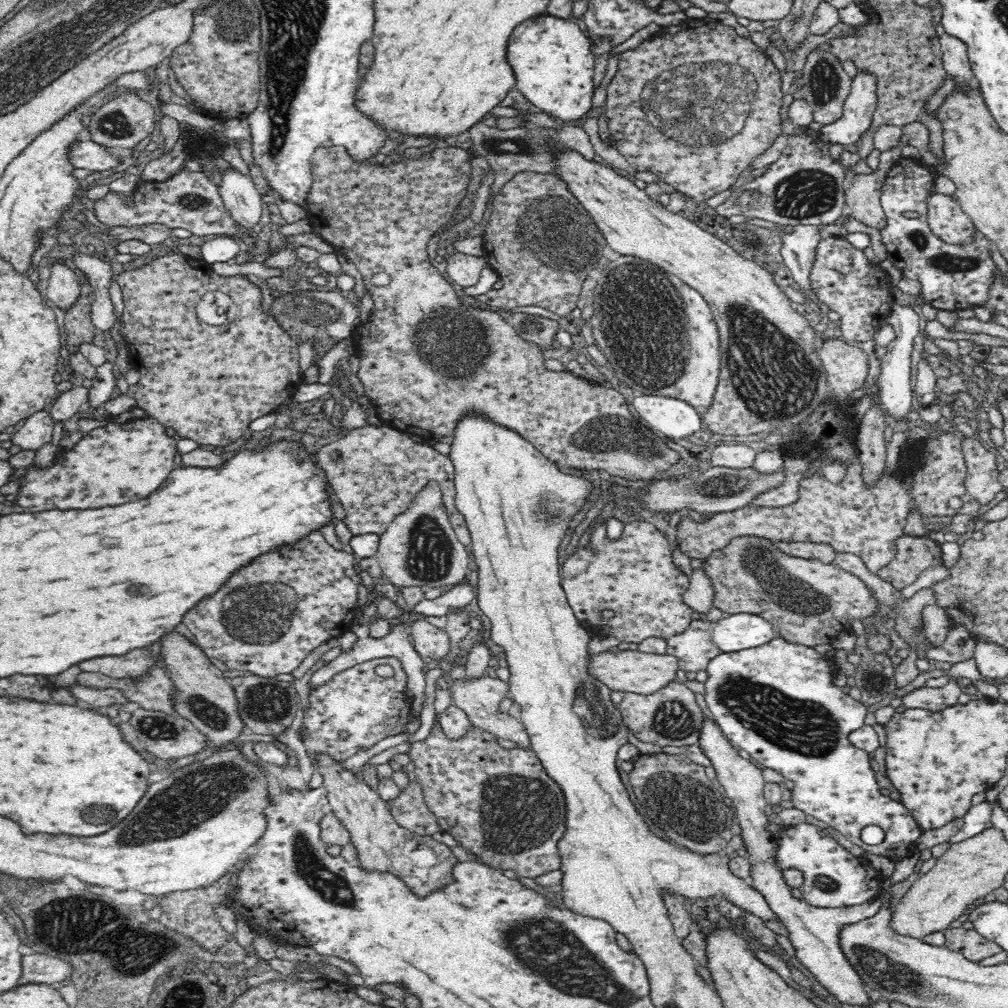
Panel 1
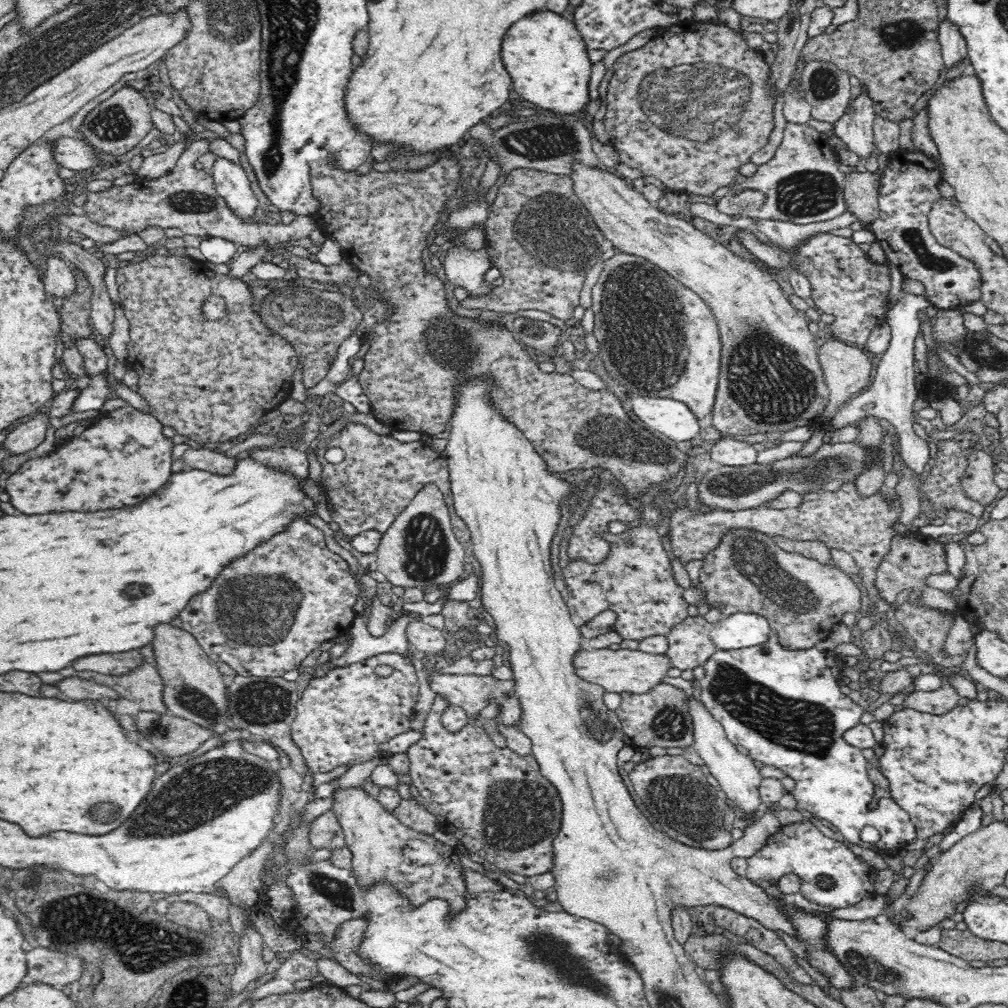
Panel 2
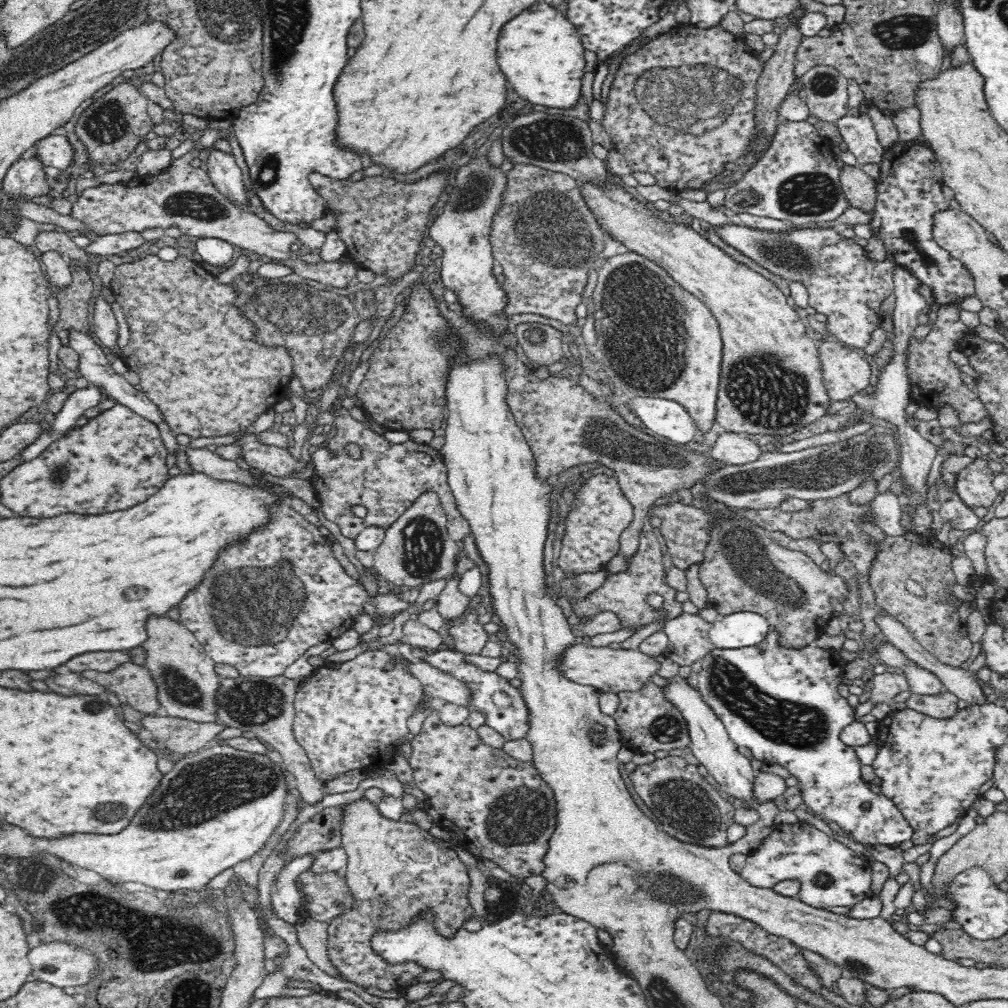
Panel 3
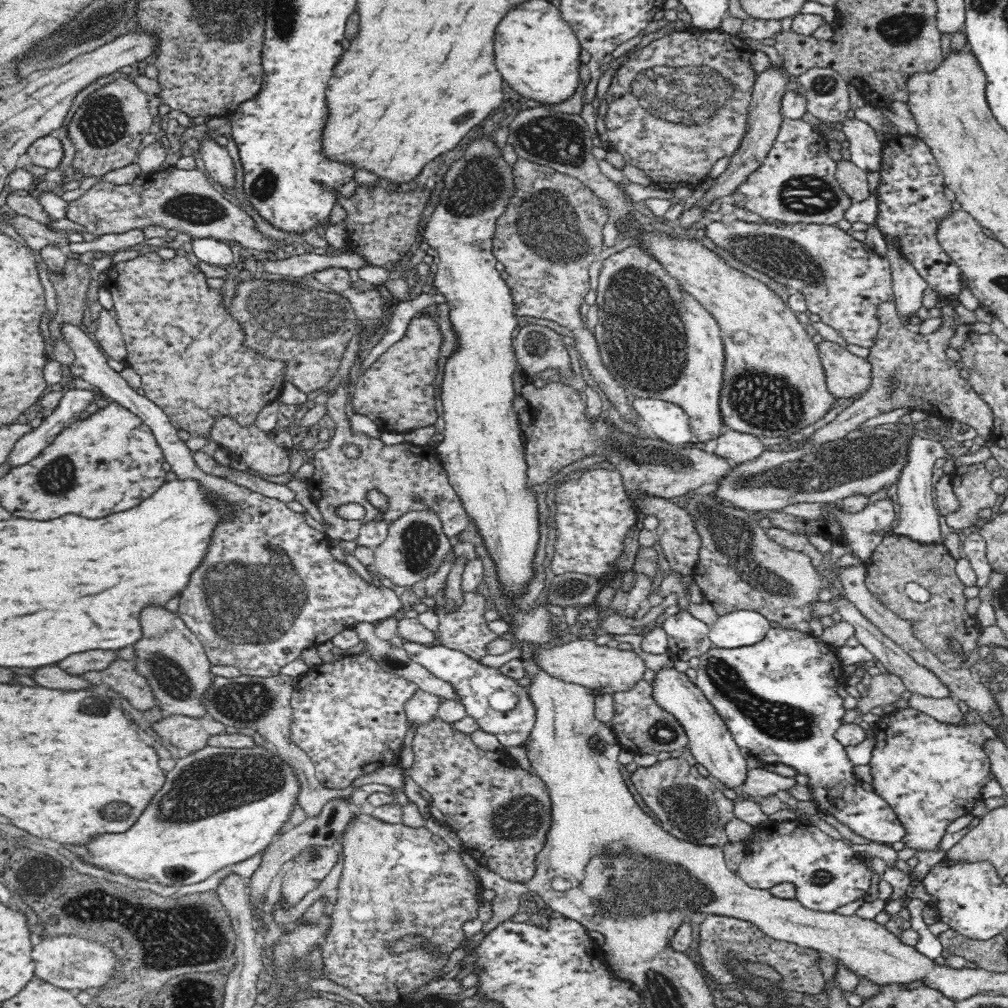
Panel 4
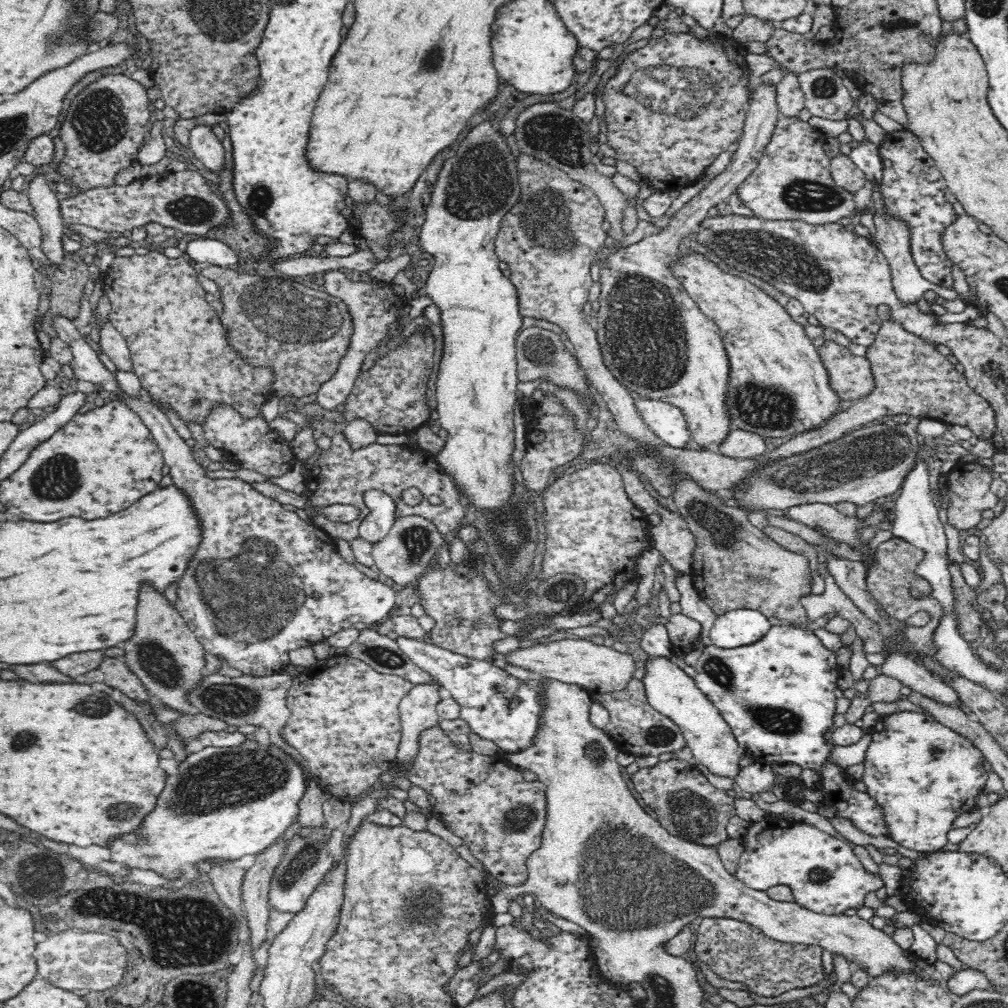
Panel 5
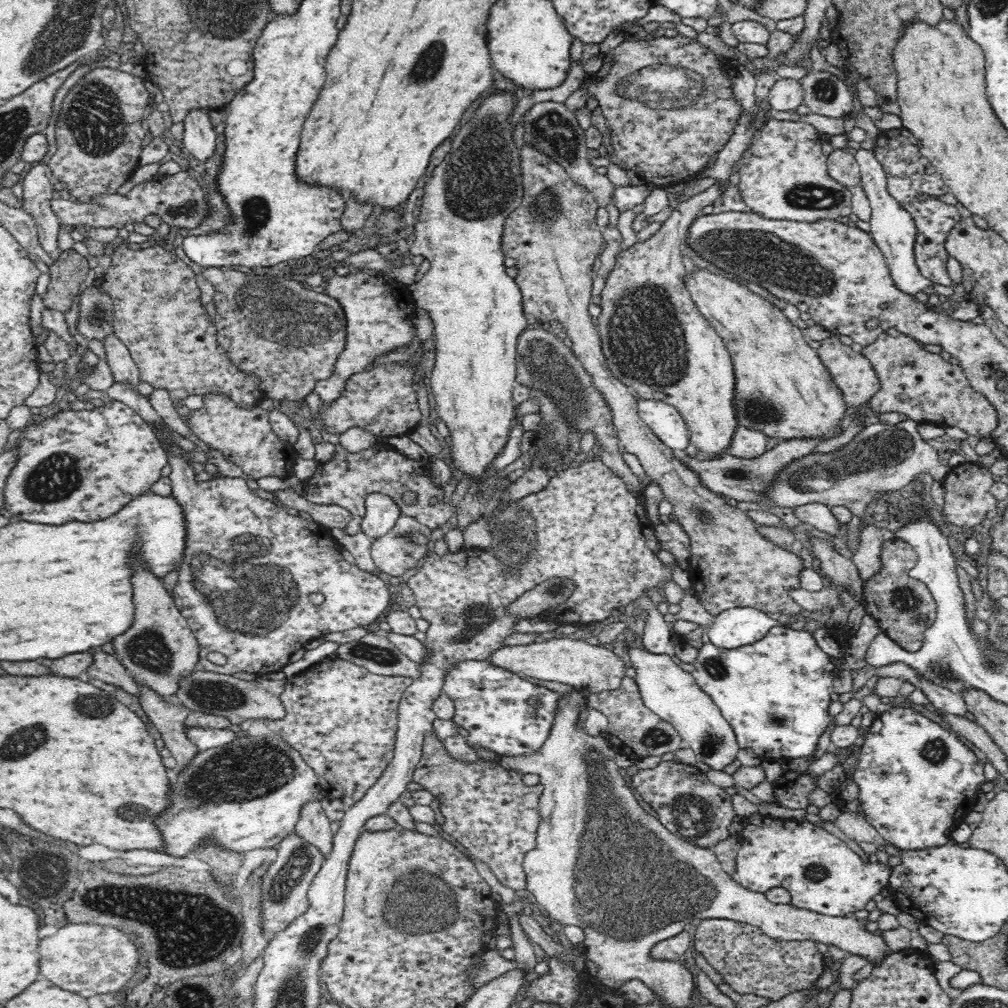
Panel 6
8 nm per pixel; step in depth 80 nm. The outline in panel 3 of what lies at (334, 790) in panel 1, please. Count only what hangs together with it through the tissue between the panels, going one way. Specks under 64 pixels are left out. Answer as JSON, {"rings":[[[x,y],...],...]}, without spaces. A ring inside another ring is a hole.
{"rings":[[[366,798],[342,807],[341,846],[347,860],[341,873],[346,877],[354,904],[352,910],[338,914],[328,924],[328,957],[340,978],[354,982],[365,991],[377,988],[404,994],[428,969],[410,960],[389,964],[372,948],[372,937],[384,930],[386,933],[402,930],[412,920],[432,915],[438,935],[451,939],[468,918],[475,916],[468,900],[470,877],[455,849],[426,829],[405,819],[394,822],[382,816]]]}

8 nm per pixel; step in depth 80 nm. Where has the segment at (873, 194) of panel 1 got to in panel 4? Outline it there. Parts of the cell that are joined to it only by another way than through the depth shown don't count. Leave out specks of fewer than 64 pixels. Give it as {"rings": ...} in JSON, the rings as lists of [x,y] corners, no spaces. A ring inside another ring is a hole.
{"rings":[[[842,158],[836,161],[836,180],[854,203],[862,202],[871,195],[868,191],[866,175],[865,170],[858,168],[850,160]]]}

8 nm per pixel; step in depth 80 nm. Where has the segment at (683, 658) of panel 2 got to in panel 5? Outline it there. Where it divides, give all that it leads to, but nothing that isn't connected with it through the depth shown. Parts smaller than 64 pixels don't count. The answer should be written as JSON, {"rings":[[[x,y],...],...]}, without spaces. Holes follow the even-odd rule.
{"rings":[[[679,613],[670,615],[665,625],[671,640],[672,655],[683,658],[688,652],[704,647],[702,636],[707,635],[699,622]]]}

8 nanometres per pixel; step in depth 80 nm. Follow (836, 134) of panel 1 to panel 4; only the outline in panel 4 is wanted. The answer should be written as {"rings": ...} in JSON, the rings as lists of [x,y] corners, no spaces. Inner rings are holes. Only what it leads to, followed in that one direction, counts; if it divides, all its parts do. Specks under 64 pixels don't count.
{"rings":[[[844,119],[843,132],[850,142],[850,161],[858,168],[868,172],[881,169],[882,146],[884,142],[876,139],[874,129],[858,119]]]}

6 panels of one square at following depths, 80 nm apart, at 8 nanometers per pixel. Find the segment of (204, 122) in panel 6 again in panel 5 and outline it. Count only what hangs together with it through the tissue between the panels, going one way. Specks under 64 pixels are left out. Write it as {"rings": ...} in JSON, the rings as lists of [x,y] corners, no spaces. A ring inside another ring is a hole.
{"rings":[[[197,123],[189,130],[186,152],[214,172],[224,170],[224,148],[208,125]]]}

